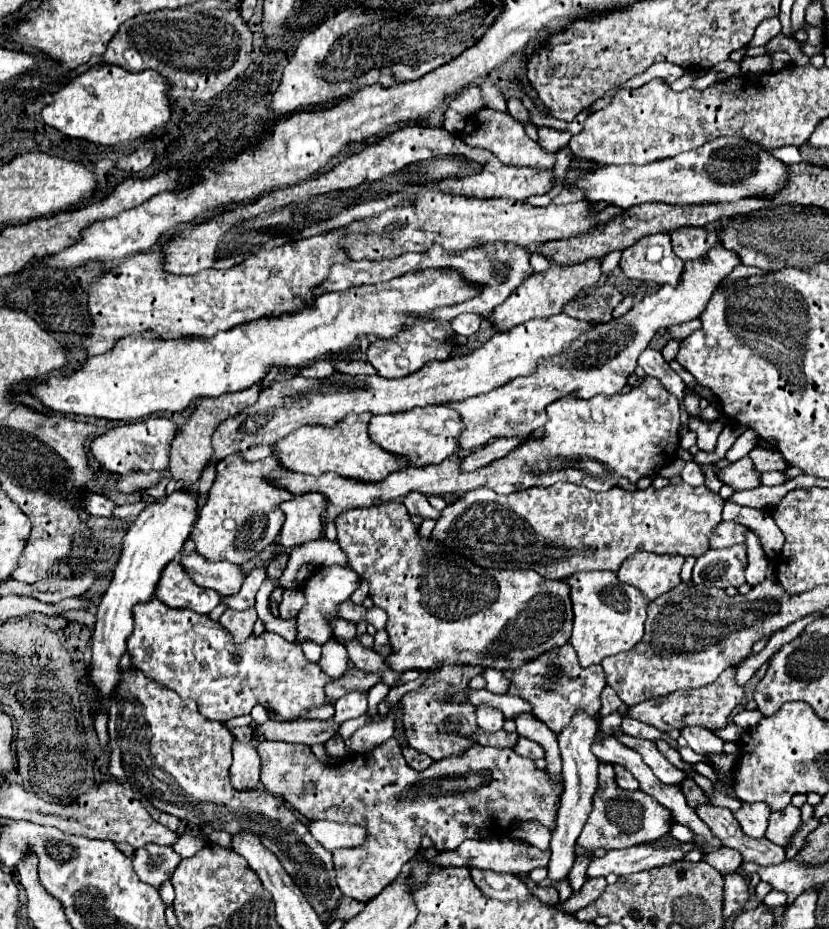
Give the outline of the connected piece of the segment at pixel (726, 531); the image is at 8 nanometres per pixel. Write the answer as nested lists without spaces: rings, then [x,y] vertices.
[[[722,521],[712,533],[710,533],[710,547],[722,549],[740,545],[746,541],[746,527],[736,521]]]

